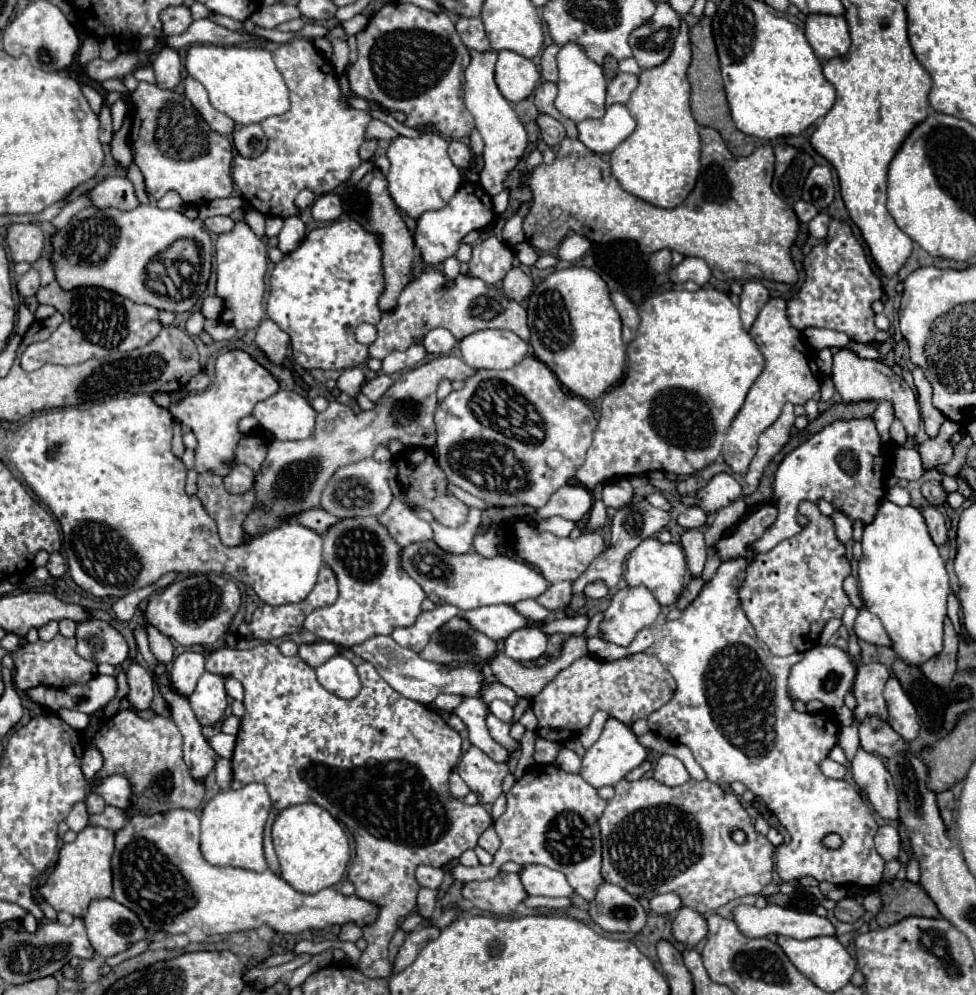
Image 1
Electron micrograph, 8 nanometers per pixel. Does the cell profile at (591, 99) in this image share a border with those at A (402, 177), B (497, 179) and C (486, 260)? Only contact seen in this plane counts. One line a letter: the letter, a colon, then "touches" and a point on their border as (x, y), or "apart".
A: apart
B: apart
C: apart

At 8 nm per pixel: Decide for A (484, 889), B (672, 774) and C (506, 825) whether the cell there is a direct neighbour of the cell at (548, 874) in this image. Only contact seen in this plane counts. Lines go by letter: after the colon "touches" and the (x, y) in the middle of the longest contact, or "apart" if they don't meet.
A: touches (522, 884)
B: apart
C: touches (556, 870)

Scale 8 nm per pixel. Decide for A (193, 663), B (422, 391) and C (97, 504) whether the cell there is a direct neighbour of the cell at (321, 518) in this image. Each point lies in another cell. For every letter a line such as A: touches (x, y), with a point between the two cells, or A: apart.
A: apart
B: touches (301, 511)
C: touches (305, 526)

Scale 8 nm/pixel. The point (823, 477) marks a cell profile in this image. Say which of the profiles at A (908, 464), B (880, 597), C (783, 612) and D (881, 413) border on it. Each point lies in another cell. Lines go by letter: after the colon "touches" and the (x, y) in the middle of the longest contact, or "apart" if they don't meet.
A: touches (890, 463)
B: touches (875, 512)
C: touches (768, 528)
D: touches (877, 430)

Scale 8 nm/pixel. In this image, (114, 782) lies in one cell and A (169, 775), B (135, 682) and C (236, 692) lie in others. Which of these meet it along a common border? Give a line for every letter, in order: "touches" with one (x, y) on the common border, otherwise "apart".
A: touches (128, 782)
B: apart
C: apart

